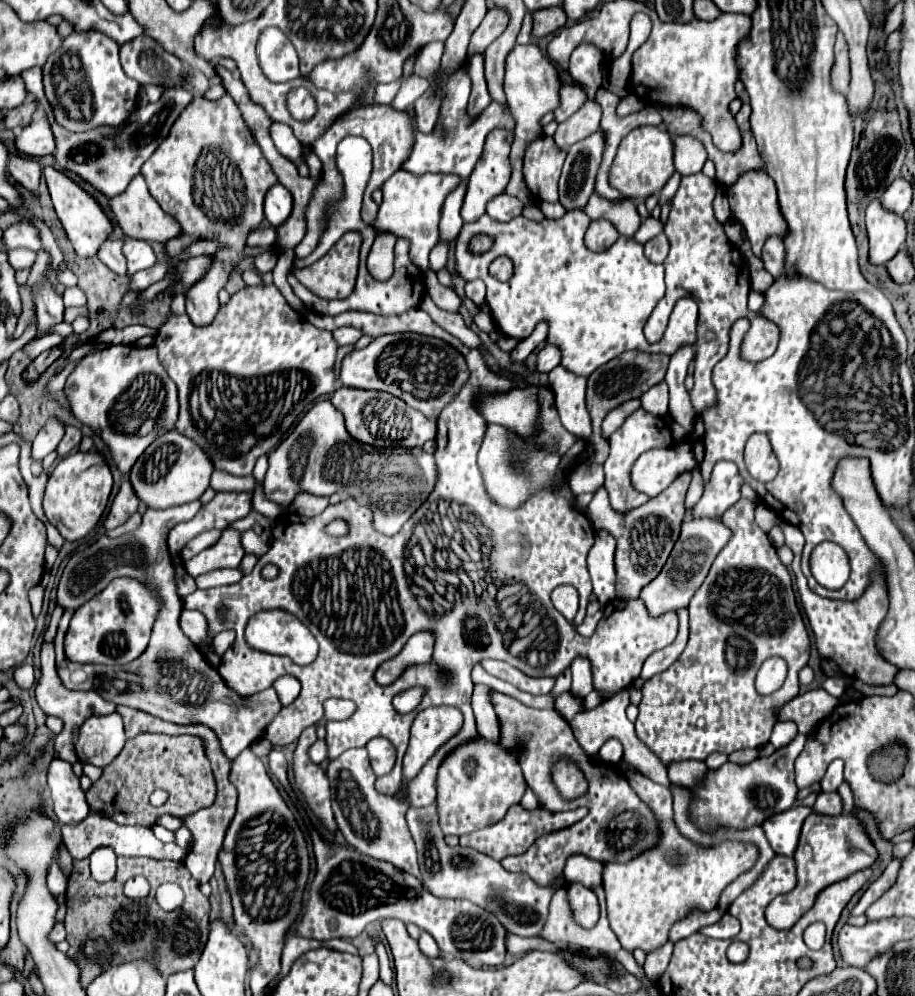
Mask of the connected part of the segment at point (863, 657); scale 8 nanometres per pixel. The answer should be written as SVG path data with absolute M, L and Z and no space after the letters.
M783 524L783 536L785 536L785 544L793 550L795 558L793 558L793 574L795 574L795 584L797 584L797 592L801 598L801 606L809 618L809 626L813 630L815 636L815 646L819 650L819 654L827 660L833 660L841 672L849 678L859 678L867 684L891 684L897 668L893 668L893 664L887 664L883 660L883 656L879 656L877 646L875 646L875 634L877 628L881 624L881 620L887 614L887 588L885 588L885 580L881 576L873 578L873 584L865 590L865 596L861 596L859 600L847 602L847 600L829 600L829 598L821 598L817 596L809 586L807 586L807 578L801 572L801 552L803 552L803 534L797 526L791 524Z

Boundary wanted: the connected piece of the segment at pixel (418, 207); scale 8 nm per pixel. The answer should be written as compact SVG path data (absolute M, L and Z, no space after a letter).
M399 170L381 186L383 202L371 226L375 228L377 234L389 232L393 236L407 238L409 258L417 268L421 268L421 272L429 270L429 252L439 240L439 218L441 218L441 206L445 202L445 196L457 186L459 180L461 180L459 176L445 176L445 174L413 176L405 170Z

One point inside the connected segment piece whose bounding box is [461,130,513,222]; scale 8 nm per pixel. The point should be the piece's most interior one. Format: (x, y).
(491, 174)

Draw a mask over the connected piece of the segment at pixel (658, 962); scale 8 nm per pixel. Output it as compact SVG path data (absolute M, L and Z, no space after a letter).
M667 942L663 948L647 954L643 965L645 976L651 978L651 980L659 980L661 974L665 972L665 968L667 968L669 960L671 960L671 952L673 952L673 944Z

